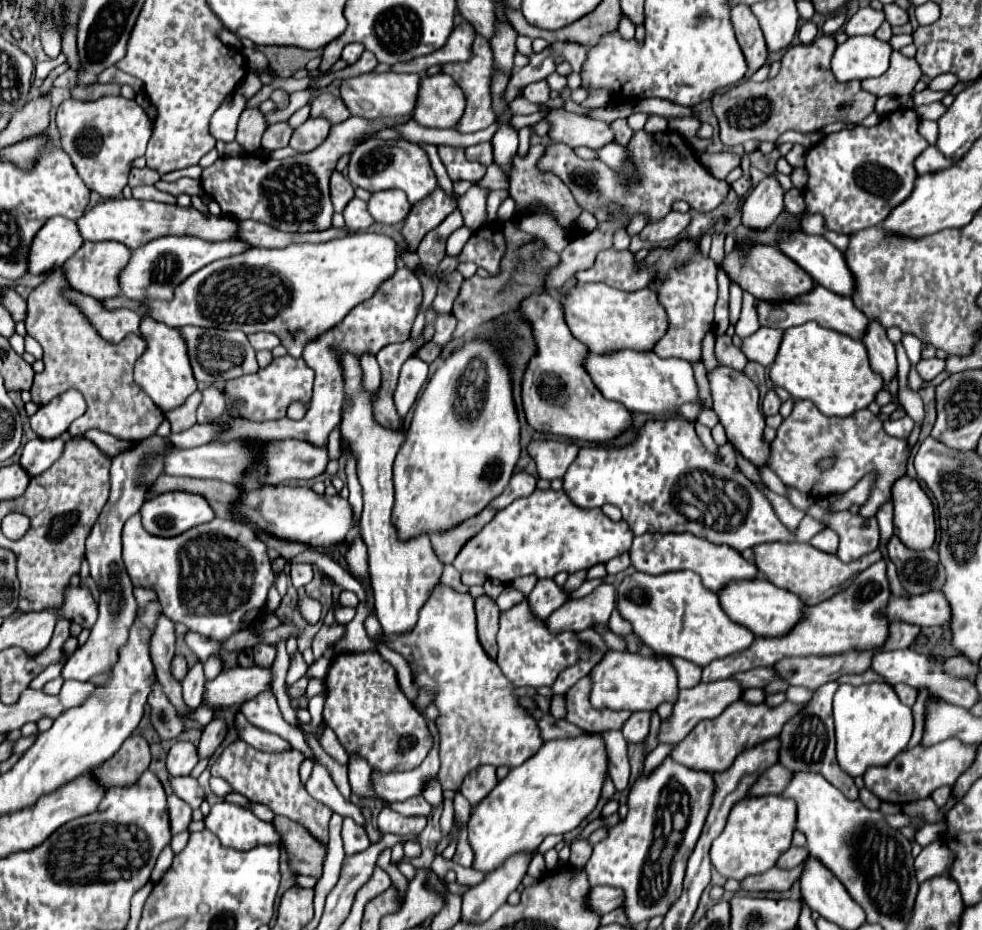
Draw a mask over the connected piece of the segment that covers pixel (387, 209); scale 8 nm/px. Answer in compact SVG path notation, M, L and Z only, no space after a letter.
M401 189L377 191L371 195L367 205L369 205L369 213L373 215L373 219L379 223L387 223L387 225L403 221L411 211L411 203L407 201L407 195Z

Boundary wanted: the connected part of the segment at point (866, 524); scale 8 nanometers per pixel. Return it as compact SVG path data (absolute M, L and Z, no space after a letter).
M813 503L805 513L809 517L821 521L825 527L833 529L839 535L837 557L845 563L855 561L855 559L875 551L879 545L877 519L861 519L859 515L853 515L849 511L831 515L817 503Z

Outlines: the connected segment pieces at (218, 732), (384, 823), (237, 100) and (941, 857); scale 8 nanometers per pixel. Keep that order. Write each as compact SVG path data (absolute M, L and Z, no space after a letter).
M215 717L205 729L203 729L203 735L201 735L201 741L199 741L199 757L207 757L207 755L213 755L215 749L221 745L223 737L227 735L227 725L221 717Z
M383 807L383 811L377 817L377 825L381 833L413 833L419 835L425 825L427 819L425 817L403 817L397 815L395 811L389 811L389 807Z
M237 91L229 99L225 99L225 103L221 103L221 107L213 113L213 117L209 121L211 135L219 141L233 141L235 129L237 129L237 119L241 117L245 107L247 107L247 97L243 97Z
M939 841L923 847L921 853L915 857L915 877L917 877L917 881L923 883L925 879L933 879L937 875L943 875L945 867L949 867L949 859L953 859L951 851Z

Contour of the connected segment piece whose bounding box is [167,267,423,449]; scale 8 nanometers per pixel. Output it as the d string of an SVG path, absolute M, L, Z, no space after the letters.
M397 269L389 279L385 279L375 295L357 307L349 311L349 315L319 335L315 341L309 341L303 349L303 361L315 371L315 399L311 399L307 415L301 421L291 421L291 419L277 419L277 421L245 421L245 419L231 419L225 425L193 425L187 431L181 433L171 433L167 439L175 447L181 449L191 449L199 445L207 445L213 441L235 441L235 439L305 439L313 445L327 445L329 433L341 423L341 403L345 397L345 375L343 375L343 365L341 365L341 355L343 353L353 353L361 357L363 353L377 355L385 345L389 343L399 343L411 337L413 321L417 317L417 309L421 307L423 301L423 291L421 291L421 281L415 275L413 269Z

